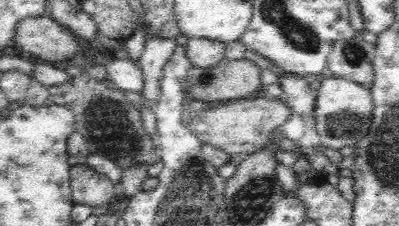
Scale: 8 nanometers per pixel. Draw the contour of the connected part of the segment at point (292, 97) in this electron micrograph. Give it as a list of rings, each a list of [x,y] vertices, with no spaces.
[[[290,72],[286,77],[279,77],[278,82],[283,87],[283,98],[286,99],[291,110],[315,124],[315,120],[317,120],[317,111],[315,111],[315,108],[317,108],[317,105],[315,105],[317,91],[311,89],[309,83],[303,77]]]

